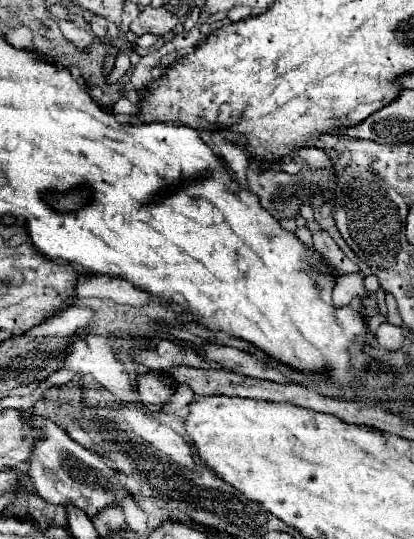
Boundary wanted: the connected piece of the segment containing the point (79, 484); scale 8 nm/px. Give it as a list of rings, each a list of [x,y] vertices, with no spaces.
[[[36,418],[34,424],[42,428],[44,436],[36,442],[36,448],[26,462],[26,474],[32,480],[38,496],[42,496],[48,504],[60,506],[76,506],[86,512],[86,516],[94,518],[106,506],[120,506],[122,498],[130,496],[130,490],[122,486],[116,478],[116,470],[108,466],[98,454],[76,444],[60,426],[52,420]]]

